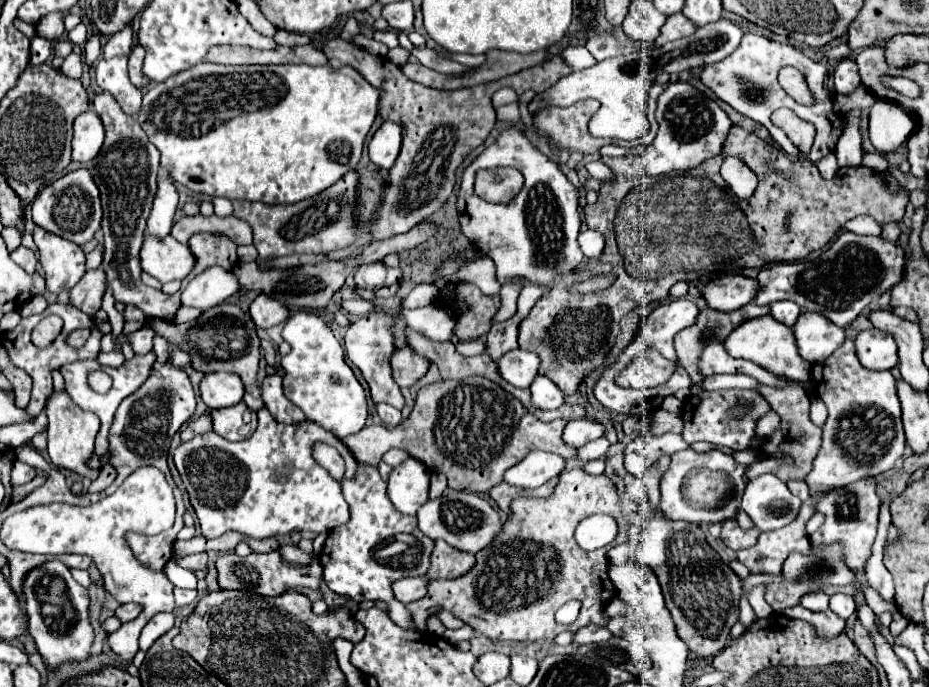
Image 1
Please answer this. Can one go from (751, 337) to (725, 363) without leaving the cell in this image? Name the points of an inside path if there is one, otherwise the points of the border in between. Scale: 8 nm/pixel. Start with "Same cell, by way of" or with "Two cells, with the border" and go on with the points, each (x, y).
Two cells, with the border (723, 341), (726, 352), (730, 356), (751, 360), (758, 363), (758, 366), (773, 371), (774, 374), (783, 375), (787, 379)

